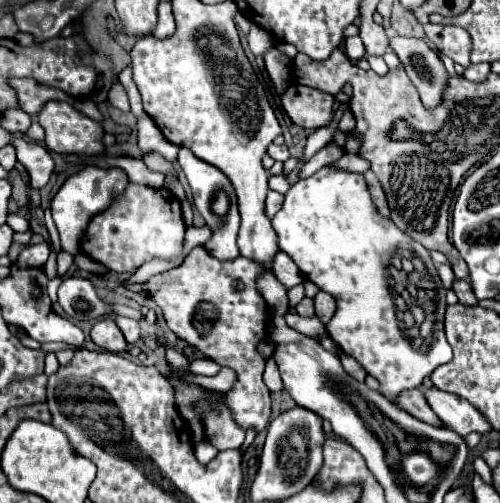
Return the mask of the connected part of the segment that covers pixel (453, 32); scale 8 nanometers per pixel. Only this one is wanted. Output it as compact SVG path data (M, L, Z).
M425 24L423 26L427 38L435 44L437 50L447 54L453 62L461 66L469 66L471 52L471 36L459 26L443 26L443 24Z

